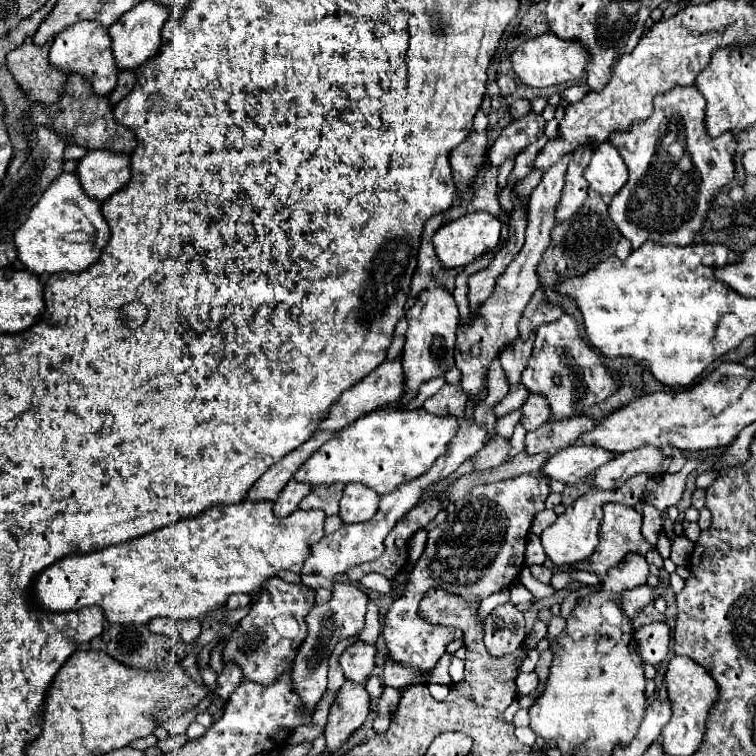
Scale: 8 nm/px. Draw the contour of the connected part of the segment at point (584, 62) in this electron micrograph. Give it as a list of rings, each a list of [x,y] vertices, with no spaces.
[[[547,31],[537,37],[529,37],[511,53],[515,75],[525,85],[531,85],[531,87],[549,87],[549,85],[575,81],[585,73],[589,61],[591,61],[589,51],[577,39],[561,39],[553,31]]]

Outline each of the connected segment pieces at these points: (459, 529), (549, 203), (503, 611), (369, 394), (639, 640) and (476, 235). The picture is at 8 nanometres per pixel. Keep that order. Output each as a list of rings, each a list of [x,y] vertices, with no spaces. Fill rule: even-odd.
[[[525,473],[517,479],[477,485],[455,503],[455,511],[447,515],[447,521],[429,533],[427,547],[415,563],[405,591],[385,615],[383,637],[395,661],[427,671],[445,653],[449,641],[463,637],[459,629],[447,631],[447,627],[433,627],[433,623],[421,619],[417,605],[429,587],[441,587],[465,599],[483,599],[513,583],[523,569],[525,541],[533,517],[545,509],[549,485],[551,479],[541,479],[541,473]]]
[[[565,155],[559,163],[549,167],[545,171],[541,183],[531,191],[529,199],[529,215],[527,215],[527,231],[525,231],[525,245],[521,251],[515,255],[507,271],[503,271],[495,283],[493,295],[481,303],[477,309],[477,315],[471,317],[471,323],[463,323],[457,329],[457,347],[455,347],[455,365],[459,367],[461,375],[461,387],[469,393],[475,395],[483,385],[485,385],[485,371],[489,369],[491,361],[495,355],[501,353],[505,345],[509,345],[517,337],[517,323],[521,319],[521,313],[525,305],[529,303],[531,295],[539,287],[539,277],[537,277],[537,265],[541,261],[543,251],[549,247],[549,233],[555,227],[555,209],[557,209],[557,199],[561,199],[561,189],[565,185],[565,171],[571,161],[571,155]]]
[[[513,603],[499,605],[485,617],[485,647],[491,655],[501,657],[513,653],[523,639],[523,611],[519,611]]]
[[[401,357],[397,359],[385,359],[385,363],[381,363],[381,367],[377,367],[377,371],[369,373],[361,383],[357,383],[355,387],[347,389],[341,399],[331,407],[327,421],[321,423],[319,429],[327,429],[327,431],[339,431],[343,427],[347,427],[349,423],[357,421],[359,417],[363,417],[369,411],[375,411],[383,405],[389,405],[397,399],[401,399],[405,393],[405,371],[401,365]]]
[[[649,623],[635,629],[633,639],[645,665],[659,665],[669,651],[669,627],[667,623]]]
[[[473,211],[451,223],[445,223],[445,227],[439,227],[439,231],[433,235],[433,245],[441,263],[449,269],[457,269],[457,267],[465,267],[473,263],[483,253],[493,251],[499,243],[499,235],[501,235],[501,223],[497,217],[485,211]]]

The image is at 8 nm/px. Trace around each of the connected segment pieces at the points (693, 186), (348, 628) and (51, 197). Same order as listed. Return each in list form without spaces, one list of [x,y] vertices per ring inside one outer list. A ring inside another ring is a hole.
[[[691,85],[671,89],[665,95],[655,97],[653,115],[647,121],[633,123],[629,131],[619,131],[613,139],[609,139],[609,143],[621,153],[625,165],[629,167],[629,181],[609,203],[609,215],[621,235],[631,241],[633,249],[641,247],[645,241],[681,247],[691,245],[705,223],[705,215],[711,209],[717,191],[729,185],[735,177],[737,135],[725,133],[719,139],[713,139],[705,131],[705,97]]]
[[[337,581],[331,589],[331,601],[325,605],[315,605],[309,611],[309,615],[307,615],[309,635],[297,651],[297,659],[295,659],[295,665],[291,671],[295,691],[303,699],[305,709],[309,713],[315,711],[317,701],[323,697],[323,693],[327,689],[327,665],[329,665],[329,655],[331,655],[333,647],[337,645],[337,641],[347,639],[355,633],[361,633],[363,621],[365,621],[365,607],[367,607],[367,595],[357,585]]]
[[[75,173],[59,175],[49,191],[43,193],[41,201],[31,209],[27,221],[15,231],[15,245],[21,263],[25,269],[35,275],[41,273],[59,273],[59,271],[83,271],[93,265],[105,245],[109,243],[109,225],[101,213],[101,201],[85,195],[81,181],[77,181]],[[67,233],[85,233],[87,237],[81,241],[79,237],[67,237]]]

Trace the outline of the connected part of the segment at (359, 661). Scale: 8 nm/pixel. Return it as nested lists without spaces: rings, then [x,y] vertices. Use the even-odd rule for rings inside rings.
[[[357,641],[355,645],[347,647],[345,653],[339,657],[345,677],[355,683],[365,683],[375,667],[375,653],[377,647],[365,641]]]

